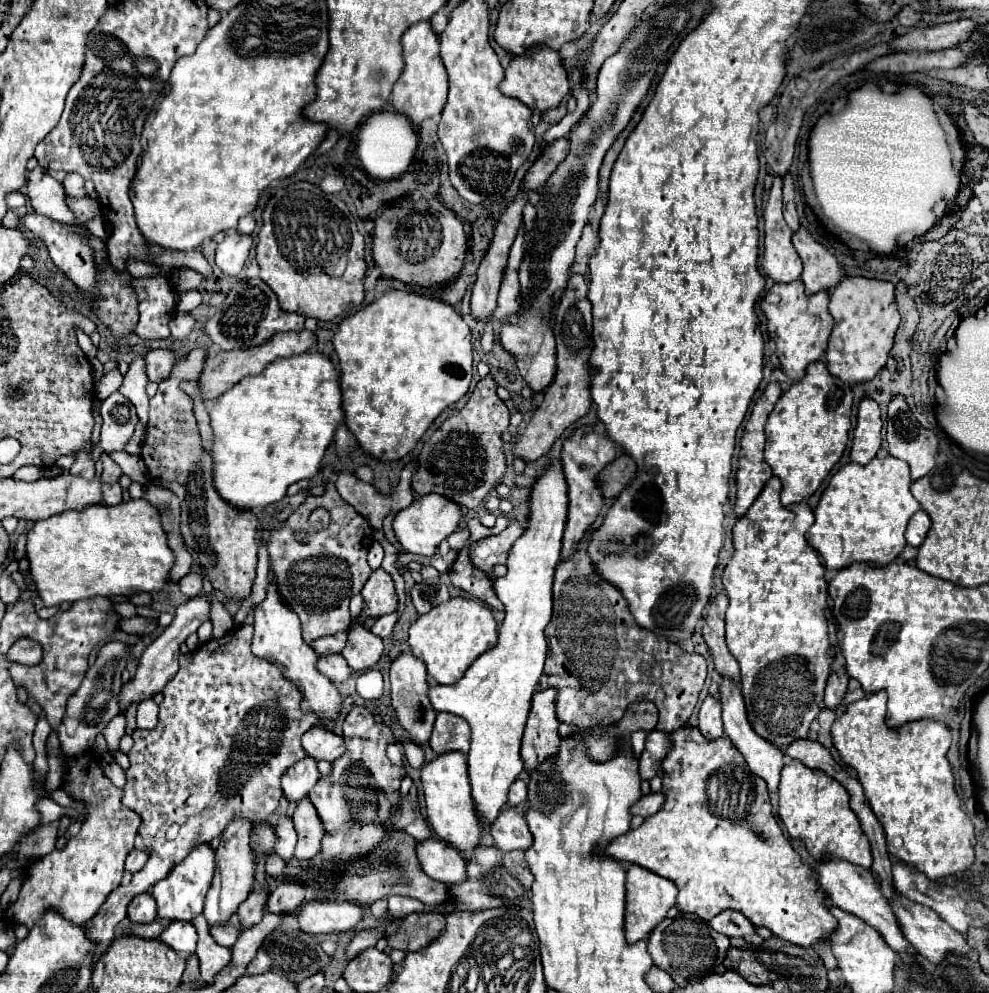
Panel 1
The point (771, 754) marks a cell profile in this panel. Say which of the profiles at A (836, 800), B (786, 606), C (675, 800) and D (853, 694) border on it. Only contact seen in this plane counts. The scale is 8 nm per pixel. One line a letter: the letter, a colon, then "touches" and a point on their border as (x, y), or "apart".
A: touches (779, 779)
B: touches (751, 725)
C: touches (747, 763)
D: apart

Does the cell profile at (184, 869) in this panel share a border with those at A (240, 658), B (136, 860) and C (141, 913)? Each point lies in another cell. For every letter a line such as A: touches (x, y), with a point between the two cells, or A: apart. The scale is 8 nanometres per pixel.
A: touches (179, 862)
B: apart
C: touches (155, 904)

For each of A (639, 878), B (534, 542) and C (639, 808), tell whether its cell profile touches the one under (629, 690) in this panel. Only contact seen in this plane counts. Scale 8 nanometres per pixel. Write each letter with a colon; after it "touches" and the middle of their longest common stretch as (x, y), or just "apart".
A: apart
B: touches (547, 625)
C: apart

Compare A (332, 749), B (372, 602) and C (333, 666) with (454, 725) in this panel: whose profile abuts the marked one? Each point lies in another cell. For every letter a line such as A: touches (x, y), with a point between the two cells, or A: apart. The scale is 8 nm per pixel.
A: apart
B: apart
C: apart

